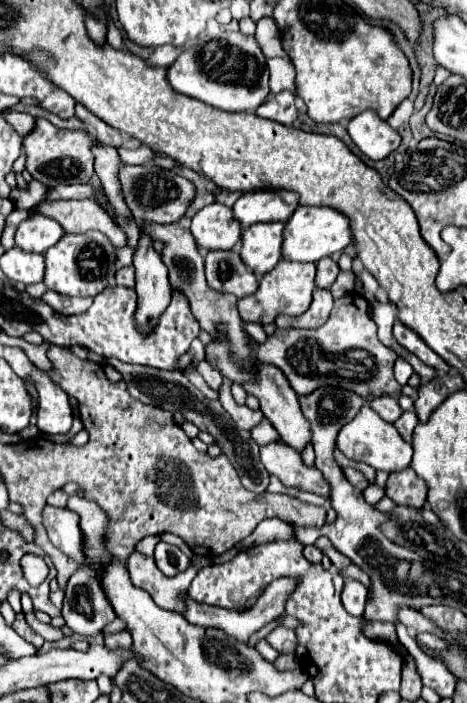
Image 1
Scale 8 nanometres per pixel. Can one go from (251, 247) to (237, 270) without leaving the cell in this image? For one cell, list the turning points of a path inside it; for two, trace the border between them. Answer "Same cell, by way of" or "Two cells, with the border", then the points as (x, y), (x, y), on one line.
Two cells, with the border (239, 246), (242, 262), (259, 279)

